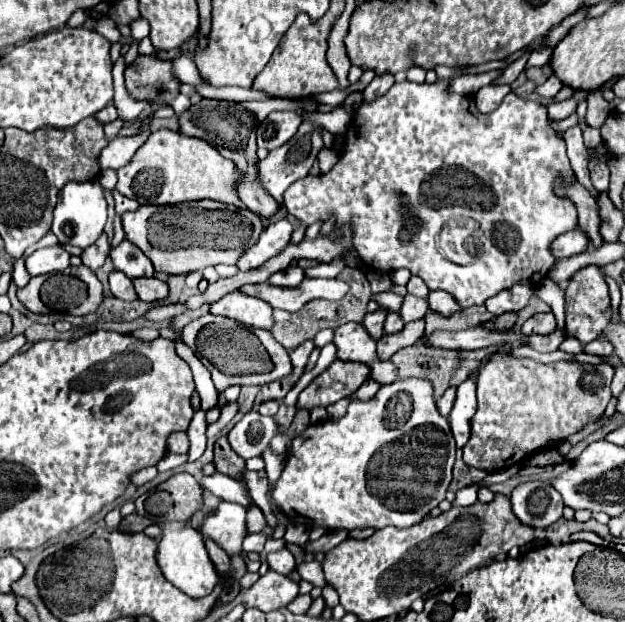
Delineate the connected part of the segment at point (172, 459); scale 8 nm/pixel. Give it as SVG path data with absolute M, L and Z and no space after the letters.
M168 453L159 463L157 469L159 472L170 470L187 462L187 454L177 455Z

